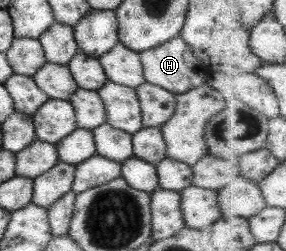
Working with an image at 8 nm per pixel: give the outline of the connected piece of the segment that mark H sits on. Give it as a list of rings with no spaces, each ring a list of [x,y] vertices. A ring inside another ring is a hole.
[[[173,37],[171,40],[144,50],[139,53],[140,63],[143,68],[143,78],[145,83],[160,86],[163,90],[168,90],[173,94],[181,94],[192,88],[201,86],[209,82],[211,77],[207,68],[191,52],[181,37]]]

